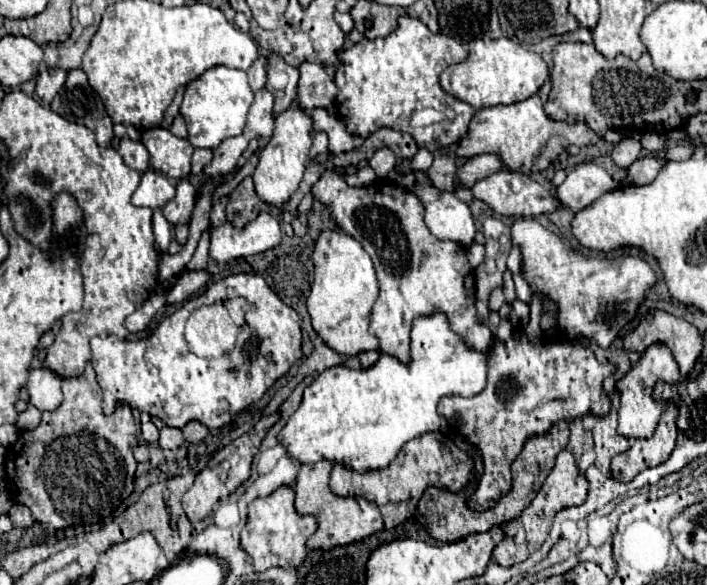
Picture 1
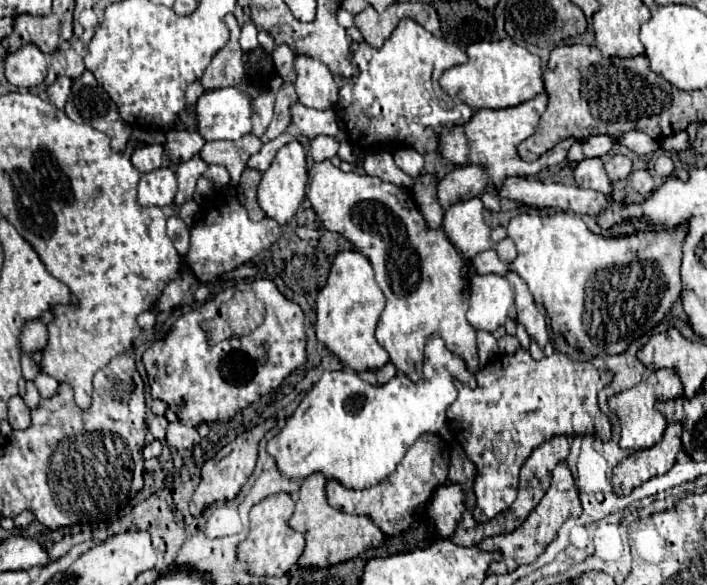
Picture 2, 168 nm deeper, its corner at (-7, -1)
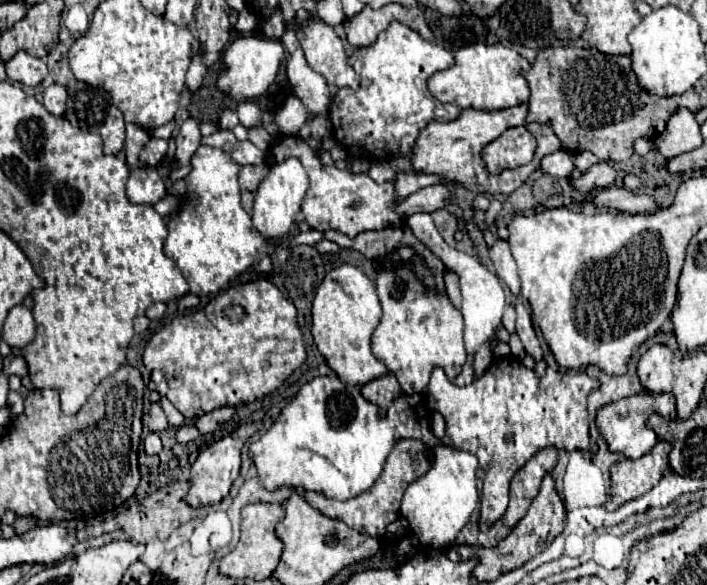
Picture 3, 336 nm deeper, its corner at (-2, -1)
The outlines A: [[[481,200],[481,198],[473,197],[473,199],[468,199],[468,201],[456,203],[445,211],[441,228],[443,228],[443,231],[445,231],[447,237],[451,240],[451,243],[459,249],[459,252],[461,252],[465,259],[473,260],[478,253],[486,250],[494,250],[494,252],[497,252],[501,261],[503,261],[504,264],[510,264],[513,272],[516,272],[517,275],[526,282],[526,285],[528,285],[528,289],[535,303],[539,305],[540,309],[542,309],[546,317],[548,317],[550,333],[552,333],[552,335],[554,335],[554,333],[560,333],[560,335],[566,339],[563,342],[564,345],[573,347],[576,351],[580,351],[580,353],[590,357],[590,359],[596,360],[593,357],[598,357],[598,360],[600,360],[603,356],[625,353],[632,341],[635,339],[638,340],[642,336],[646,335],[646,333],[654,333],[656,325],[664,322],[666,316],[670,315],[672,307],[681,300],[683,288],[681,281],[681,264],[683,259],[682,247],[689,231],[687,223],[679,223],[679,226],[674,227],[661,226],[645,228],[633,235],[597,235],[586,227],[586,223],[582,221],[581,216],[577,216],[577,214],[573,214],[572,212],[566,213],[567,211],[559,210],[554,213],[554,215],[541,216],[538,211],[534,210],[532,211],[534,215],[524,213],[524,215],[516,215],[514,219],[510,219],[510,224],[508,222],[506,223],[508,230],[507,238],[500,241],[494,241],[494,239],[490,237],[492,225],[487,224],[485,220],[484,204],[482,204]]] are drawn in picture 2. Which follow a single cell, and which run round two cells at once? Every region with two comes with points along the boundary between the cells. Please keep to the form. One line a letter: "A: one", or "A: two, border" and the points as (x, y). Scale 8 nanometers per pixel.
A: two, border (507, 238), (513, 243), (516, 251), (515, 256), (508, 263)

